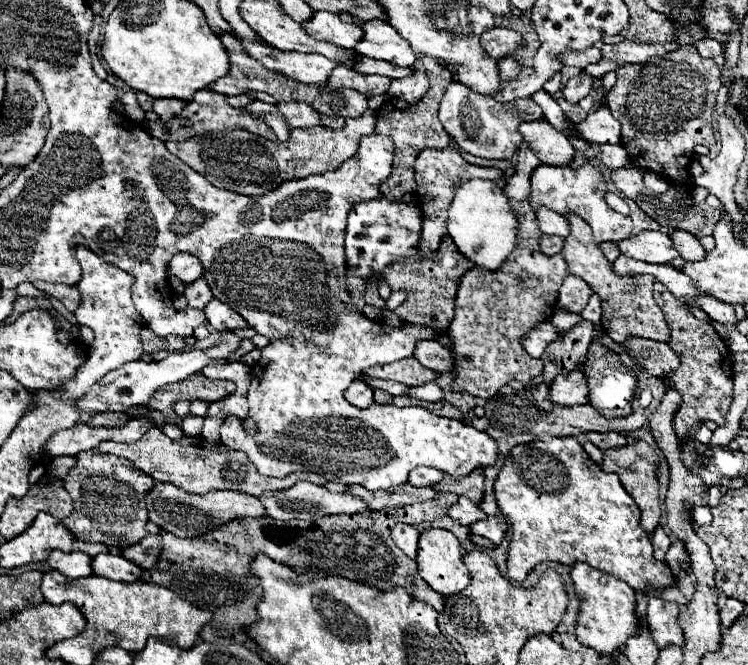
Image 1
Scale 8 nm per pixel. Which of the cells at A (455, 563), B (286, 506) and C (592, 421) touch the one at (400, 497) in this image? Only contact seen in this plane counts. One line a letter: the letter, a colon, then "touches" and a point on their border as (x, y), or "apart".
A: apart
B: touches (361, 499)
C: apart

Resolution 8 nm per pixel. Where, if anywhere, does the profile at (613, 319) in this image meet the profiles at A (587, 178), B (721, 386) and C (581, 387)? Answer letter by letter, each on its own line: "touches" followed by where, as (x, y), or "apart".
A: touches (588, 226)
B: touches (662, 312)
C: apart

